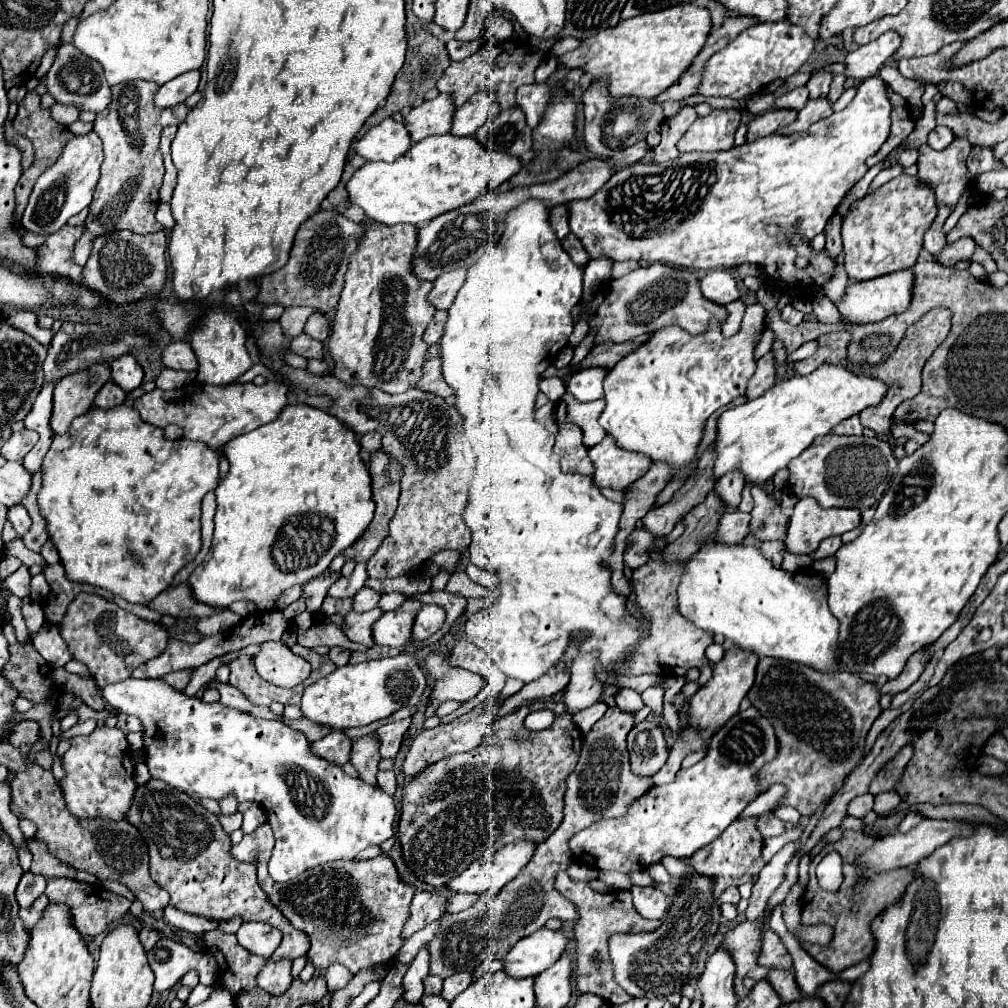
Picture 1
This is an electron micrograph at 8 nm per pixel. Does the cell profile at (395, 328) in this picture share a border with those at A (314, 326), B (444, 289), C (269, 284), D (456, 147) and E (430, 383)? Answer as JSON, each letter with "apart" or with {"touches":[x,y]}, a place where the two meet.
{"A":{"touches":[330,333]},"B":{"touches":[429,299]},"C":{"touches":[347,267]},"D":{"touches":[393,225]},"E":{"touches":[423,372]}}

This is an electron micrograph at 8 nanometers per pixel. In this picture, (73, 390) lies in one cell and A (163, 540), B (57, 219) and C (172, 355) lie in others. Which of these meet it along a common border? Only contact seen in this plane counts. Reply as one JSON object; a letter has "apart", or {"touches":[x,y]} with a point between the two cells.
{"A":{"touches":[73,419]},"B":"apart","C":"apart"}

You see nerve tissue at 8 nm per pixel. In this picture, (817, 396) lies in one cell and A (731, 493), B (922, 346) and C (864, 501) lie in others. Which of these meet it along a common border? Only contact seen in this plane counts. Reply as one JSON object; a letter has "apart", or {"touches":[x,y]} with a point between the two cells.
{"A":{"touches":[733,471]},"B":{"touches":[883,395]},"C":{"touches":[807,447]}}

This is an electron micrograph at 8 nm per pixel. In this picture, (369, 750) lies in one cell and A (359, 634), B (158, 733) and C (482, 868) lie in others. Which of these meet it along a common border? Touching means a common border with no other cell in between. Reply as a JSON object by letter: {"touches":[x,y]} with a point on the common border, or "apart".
{"A":"apart","B":{"touches":[366,782]},"C":"apart"}

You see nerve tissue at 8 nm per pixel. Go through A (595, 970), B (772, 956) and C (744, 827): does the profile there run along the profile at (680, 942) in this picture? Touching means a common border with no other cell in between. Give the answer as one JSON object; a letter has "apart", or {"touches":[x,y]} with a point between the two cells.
{"A":{"touches":[610,958]},"B":"apart","C":{"touches":[708,877]}}

